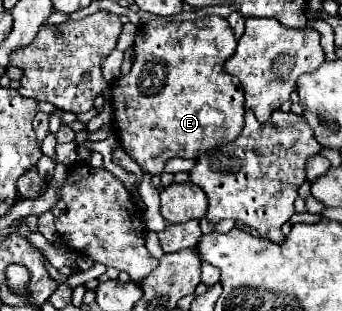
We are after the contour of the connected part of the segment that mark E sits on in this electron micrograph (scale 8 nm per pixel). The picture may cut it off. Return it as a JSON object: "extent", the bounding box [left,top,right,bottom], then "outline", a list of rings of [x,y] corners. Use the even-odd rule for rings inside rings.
{"extent":[112,17,244,175],"outline":[[[204,17],[176,23],[170,19],[150,19],[138,29],[136,59],[130,73],[118,77],[112,85],[114,135],[120,147],[150,175],[162,175],[164,165],[174,157],[196,159],[222,143],[234,141],[244,127],[244,91],[236,77],[224,71],[224,63],[236,49],[236,37],[222,17]]]}

